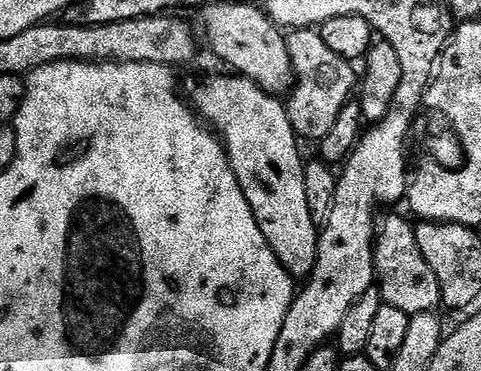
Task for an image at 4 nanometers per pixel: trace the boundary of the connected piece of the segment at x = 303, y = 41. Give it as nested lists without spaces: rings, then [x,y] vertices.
[[[298,28],[287,33],[290,62],[294,66],[296,85],[286,100],[288,117],[301,141],[319,142],[330,134],[338,114],[353,99],[358,88],[358,72],[353,61],[338,58],[326,42],[322,42],[316,28]]]

